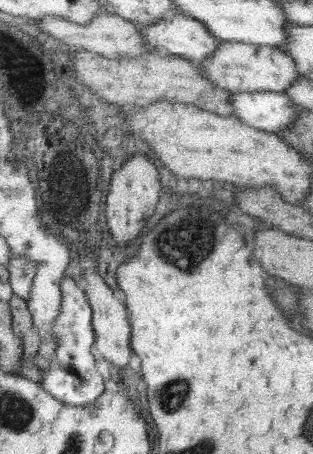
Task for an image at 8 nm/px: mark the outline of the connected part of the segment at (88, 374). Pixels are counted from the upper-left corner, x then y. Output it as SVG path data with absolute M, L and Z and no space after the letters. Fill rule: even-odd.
M73 277L62 279L64 302L62 313L53 328L53 342L57 345L51 364L44 364L41 385L58 400L74 406L92 405L106 391L107 381L95 367L96 332L93 326L94 311L86 292Z

